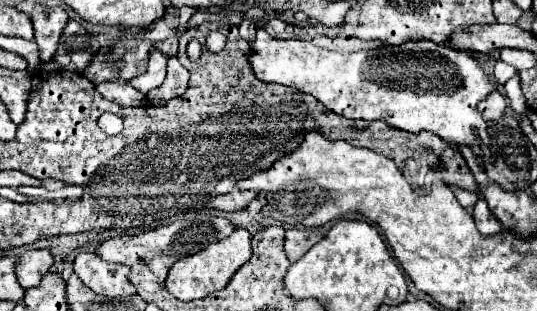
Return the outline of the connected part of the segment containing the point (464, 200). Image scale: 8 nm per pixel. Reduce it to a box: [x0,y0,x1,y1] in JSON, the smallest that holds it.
[454,189,478,207]

